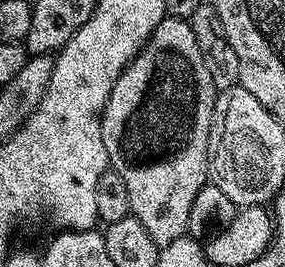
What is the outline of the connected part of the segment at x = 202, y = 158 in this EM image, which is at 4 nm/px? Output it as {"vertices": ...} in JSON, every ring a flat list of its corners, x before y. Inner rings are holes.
{"vertices":[[167,17,156,25,136,58,122,70,102,111,102,136,109,166,128,185,130,213,148,229,159,249,187,234,196,193,208,182,210,122,216,88,189,22]]}

